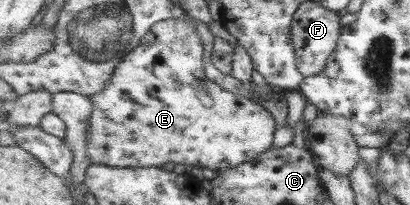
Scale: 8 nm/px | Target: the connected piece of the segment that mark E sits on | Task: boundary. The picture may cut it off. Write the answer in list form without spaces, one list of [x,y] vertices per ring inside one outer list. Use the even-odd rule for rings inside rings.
[[[166,20],[158,22],[152,26],[150,33],[142,39],[142,44],[137,46],[125,59],[120,63],[115,70],[115,76],[111,78],[107,88],[100,94],[90,96],[95,104],[95,112],[91,118],[91,136],[89,136],[89,153],[91,154],[92,164],[106,164],[106,166],[120,168],[148,168],[162,167],[164,164],[172,162],[176,165],[200,166],[210,169],[214,172],[219,172],[221,169],[228,170],[236,168],[244,162],[251,162],[259,154],[266,153],[274,144],[274,132],[276,132],[276,120],[272,113],[268,112],[259,103],[244,95],[237,95],[233,92],[224,90],[217,82],[207,77],[205,67],[205,46],[203,38],[196,32],[196,24],[192,20]]]

